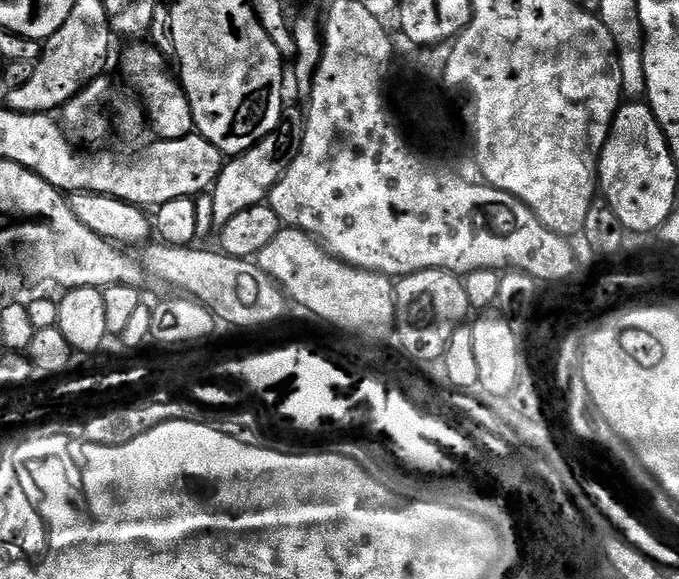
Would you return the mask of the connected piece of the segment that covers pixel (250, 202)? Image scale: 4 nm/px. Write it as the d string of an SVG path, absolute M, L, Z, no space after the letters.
M277 130L262 138L253 148L240 156L231 157L218 174L210 193L214 200L213 222L217 229L224 229L232 218L244 210L263 205L294 162L298 151L298 136L292 132Z

